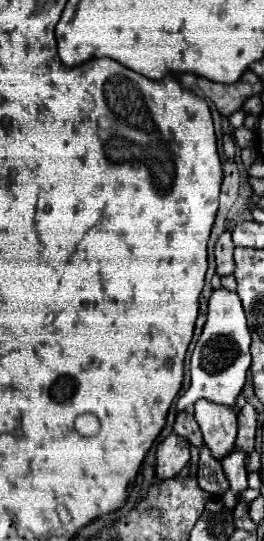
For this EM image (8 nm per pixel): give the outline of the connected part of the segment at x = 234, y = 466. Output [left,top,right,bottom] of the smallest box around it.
[222,451,248,510]

